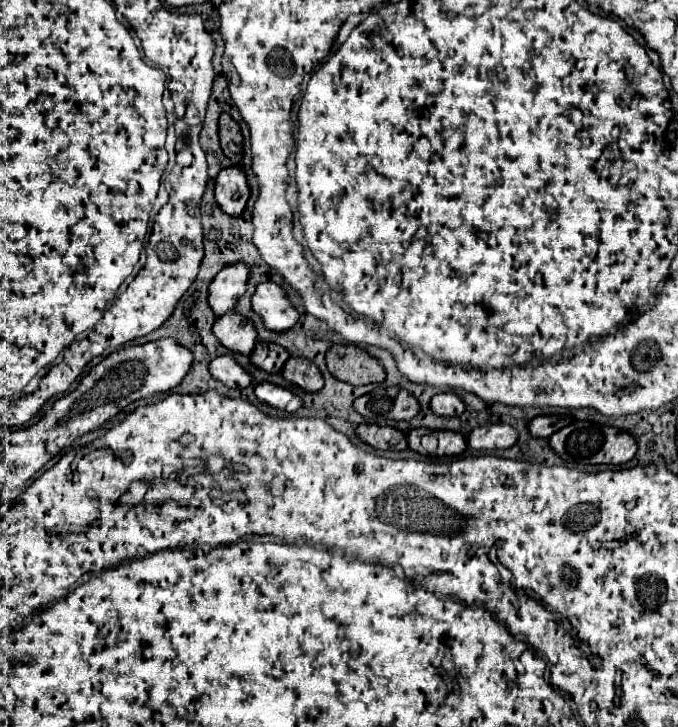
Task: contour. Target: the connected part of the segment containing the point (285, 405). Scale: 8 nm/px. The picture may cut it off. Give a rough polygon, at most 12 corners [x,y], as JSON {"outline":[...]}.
{"outline":[[259,383],[255,395],[273,409],[293,413],[303,405],[289,389]]}

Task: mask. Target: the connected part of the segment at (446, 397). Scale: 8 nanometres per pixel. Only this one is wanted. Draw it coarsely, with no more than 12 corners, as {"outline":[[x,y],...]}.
{"outline":[[441,393],[431,399],[431,411],[455,417],[465,411],[457,395]]}

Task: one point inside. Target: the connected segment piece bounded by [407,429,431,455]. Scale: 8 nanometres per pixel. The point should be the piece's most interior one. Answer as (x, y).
(414, 436)

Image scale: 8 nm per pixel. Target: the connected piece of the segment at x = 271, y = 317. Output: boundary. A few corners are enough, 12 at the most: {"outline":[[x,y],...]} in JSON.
{"outline":[[257,285],[251,307],[269,331],[287,331],[299,319],[283,289]]}

